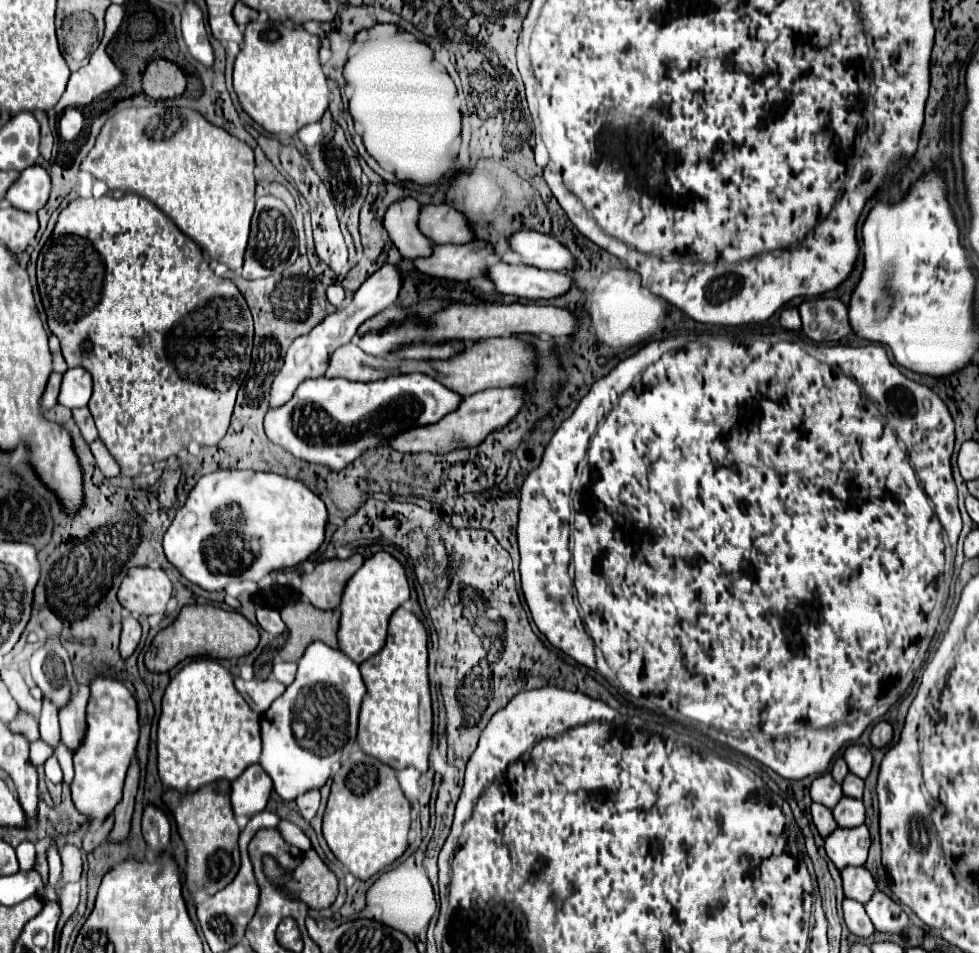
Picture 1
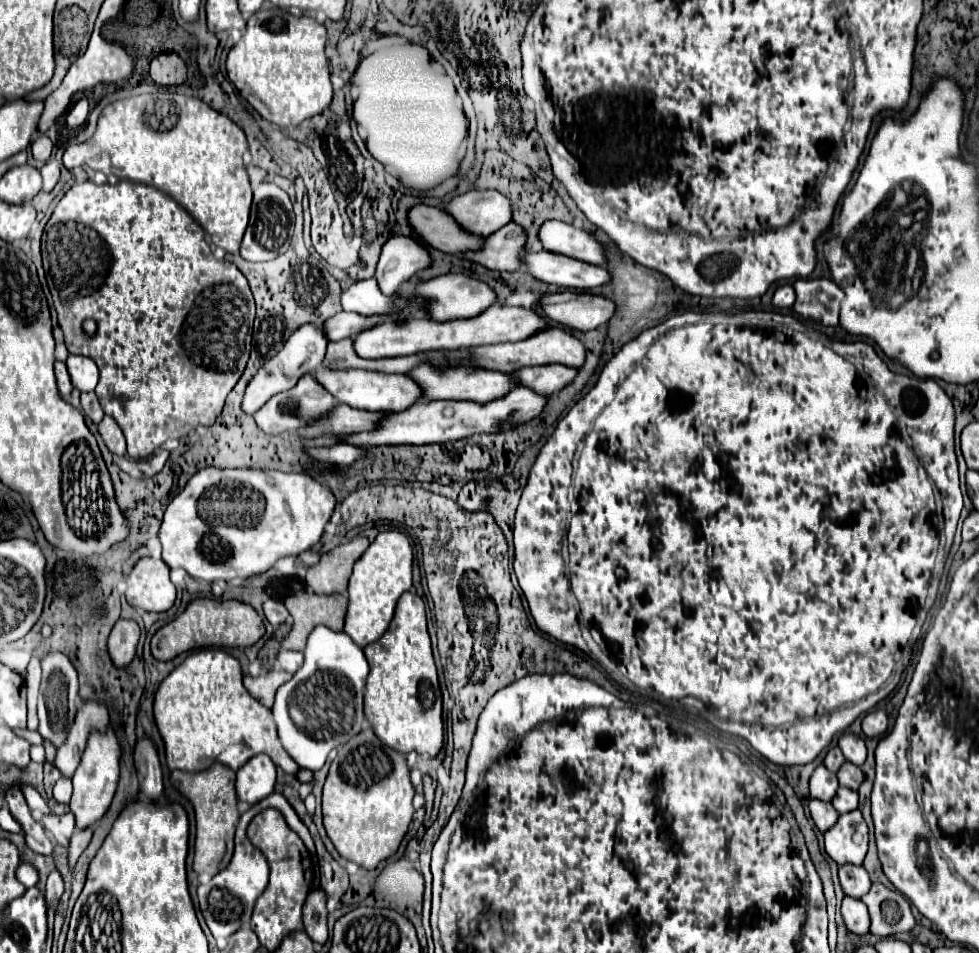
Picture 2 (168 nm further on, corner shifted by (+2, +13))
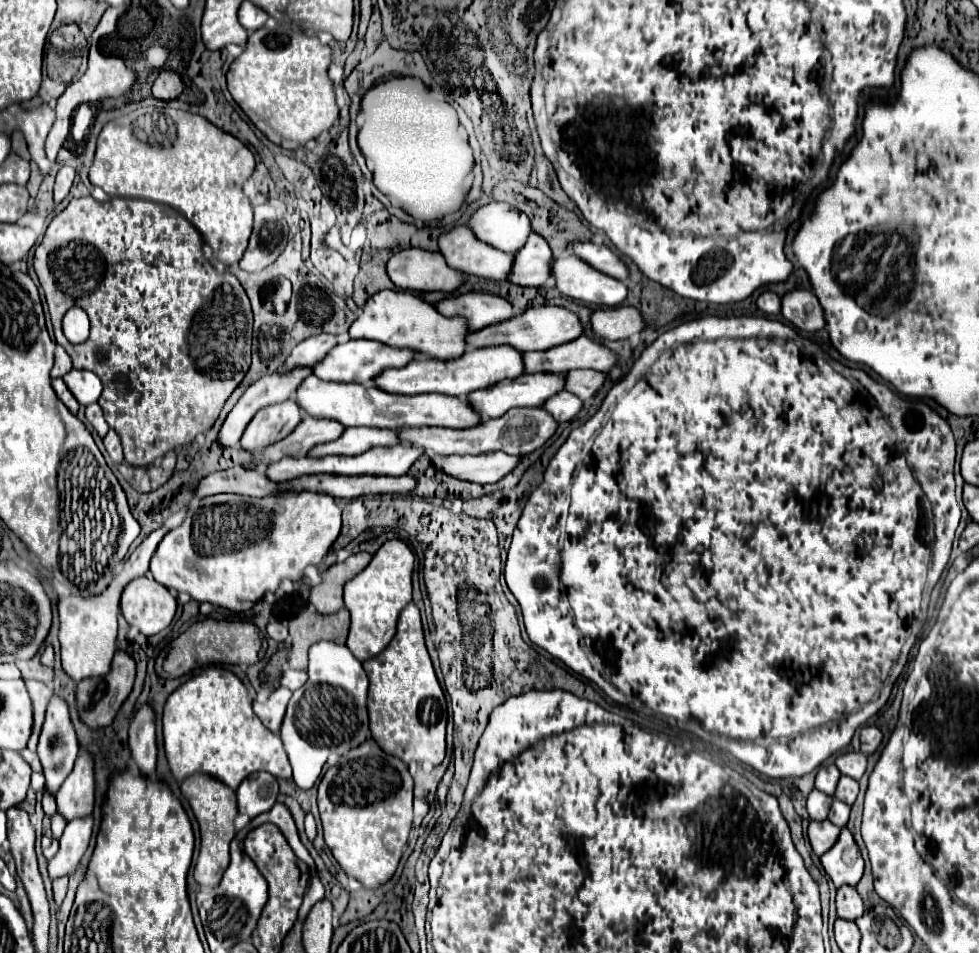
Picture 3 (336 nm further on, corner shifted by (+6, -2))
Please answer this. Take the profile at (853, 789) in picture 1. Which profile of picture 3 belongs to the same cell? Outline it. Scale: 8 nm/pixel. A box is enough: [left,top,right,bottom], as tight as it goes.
[834,777,858,805]

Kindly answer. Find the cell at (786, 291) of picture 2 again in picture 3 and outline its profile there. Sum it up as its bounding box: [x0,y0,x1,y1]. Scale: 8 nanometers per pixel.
[756,291,780,315]

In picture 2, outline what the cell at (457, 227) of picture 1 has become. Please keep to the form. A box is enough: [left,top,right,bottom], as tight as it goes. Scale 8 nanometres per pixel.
[444,190,512,236]

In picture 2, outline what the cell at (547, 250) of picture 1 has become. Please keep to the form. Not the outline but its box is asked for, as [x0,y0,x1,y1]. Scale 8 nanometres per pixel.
[538,220,604,266]

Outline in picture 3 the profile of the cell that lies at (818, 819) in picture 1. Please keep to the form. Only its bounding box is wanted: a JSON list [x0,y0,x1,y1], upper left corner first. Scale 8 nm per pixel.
[808,821,840,857]

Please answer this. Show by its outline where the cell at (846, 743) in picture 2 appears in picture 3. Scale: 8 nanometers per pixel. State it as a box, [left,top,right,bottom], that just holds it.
[836,753,866,781]

